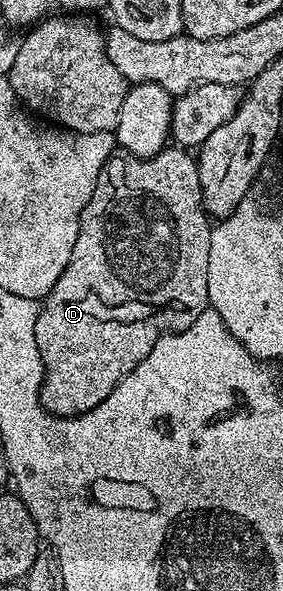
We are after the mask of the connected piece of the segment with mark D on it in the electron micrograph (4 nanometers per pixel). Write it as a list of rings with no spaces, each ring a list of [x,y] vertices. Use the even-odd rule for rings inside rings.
[[[176,144],[166,145],[165,149],[160,150],[155,156],[150,158],[134,158],[126,156],[124,153],[117,152],[105,161],[103,168],[97,177],[97,183],[93,189],[91,200],[87,200],[87,204],[81,213],[79,220],[79,236],[75,240],[75,248],[71,252],[71,260],[53,285],[53,290],[40,303],[37,311],[37,319],[35,320],[35,344],[41,353],[41,363],[45,369],[45,379],[41,381],[41,402],[45,405],[46,410],[51,414],[57,415],[58,418],[76,418],[79,414],[86,414],[91,408],[95,408],[95,404],[99,404],[111,393],[115,388],[115,384],[119,384],[119,380],[123,376],[127,376],[139,364],[139,360],[143,360],[143,356],[147,356],[147,352],[151,352],[151,348],[161,338],[162,334],[167,334],[175,330],[185,330],[195,321],[199,315],[207,309],[210,309],[209,297],[207,296],[207,252],[209,251],[209,241],[211,240],[211,219],[205,212],[205,205],[201,202],[201,185],[199,184],[199,168],[197,167],[197,159],[188,149],[182,148]]]

